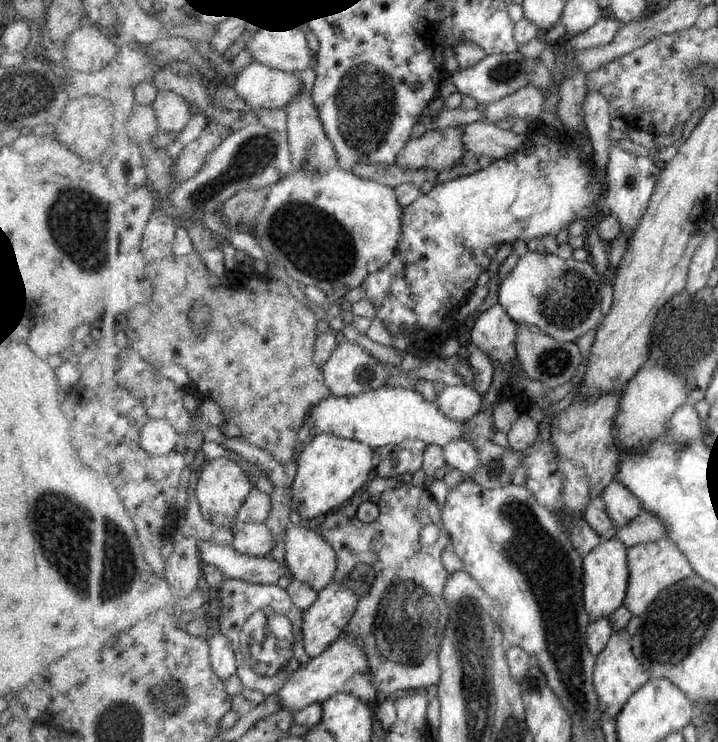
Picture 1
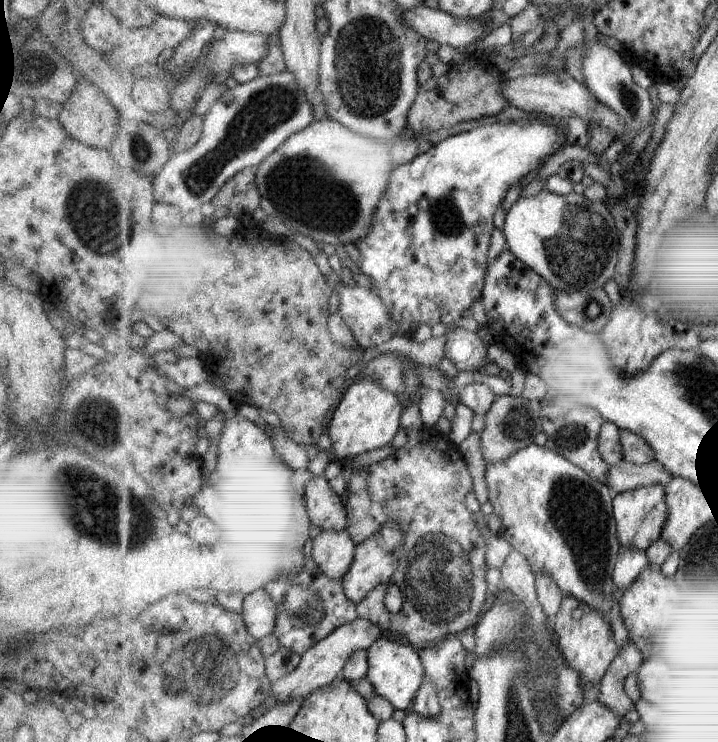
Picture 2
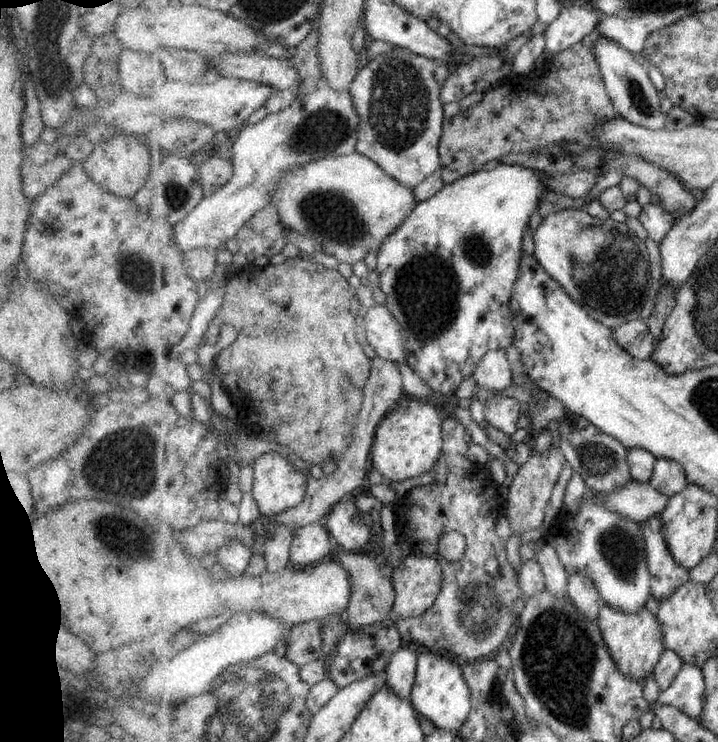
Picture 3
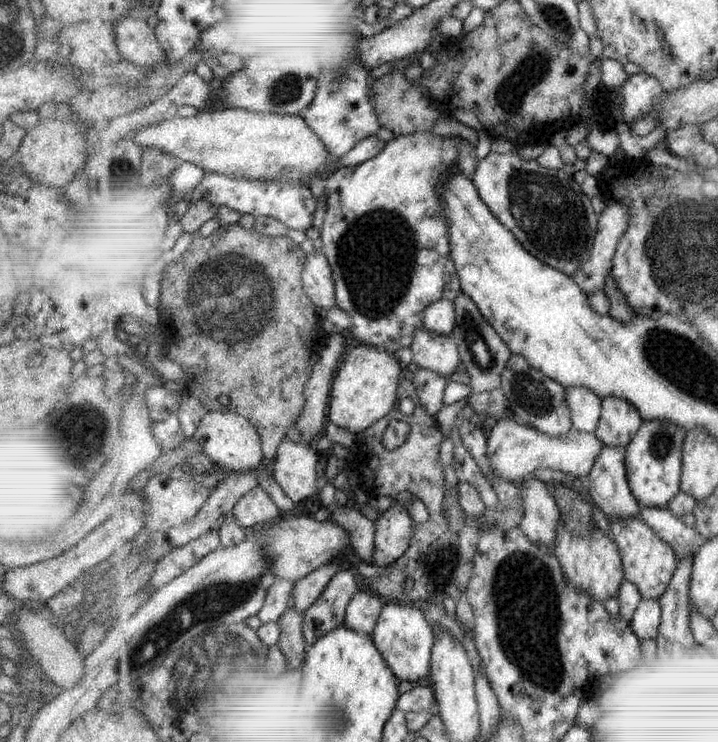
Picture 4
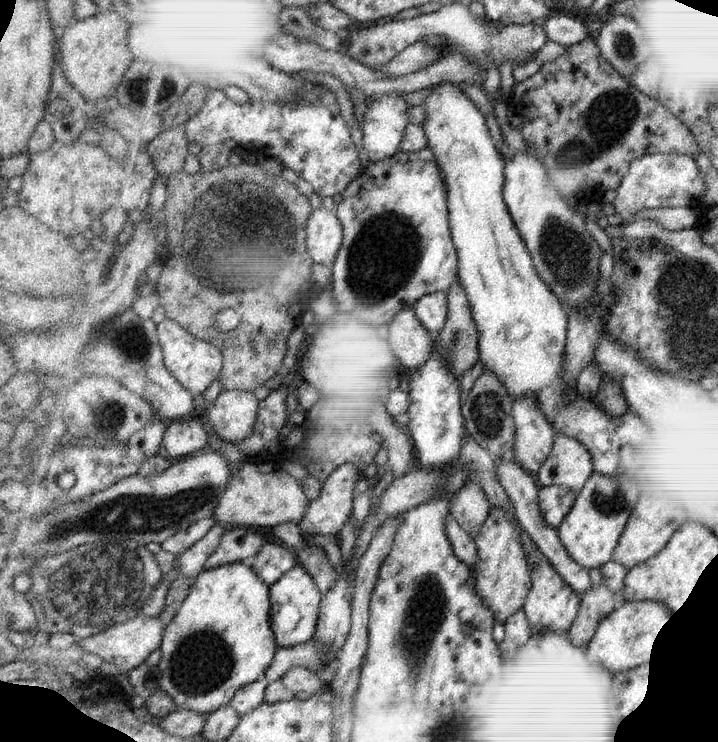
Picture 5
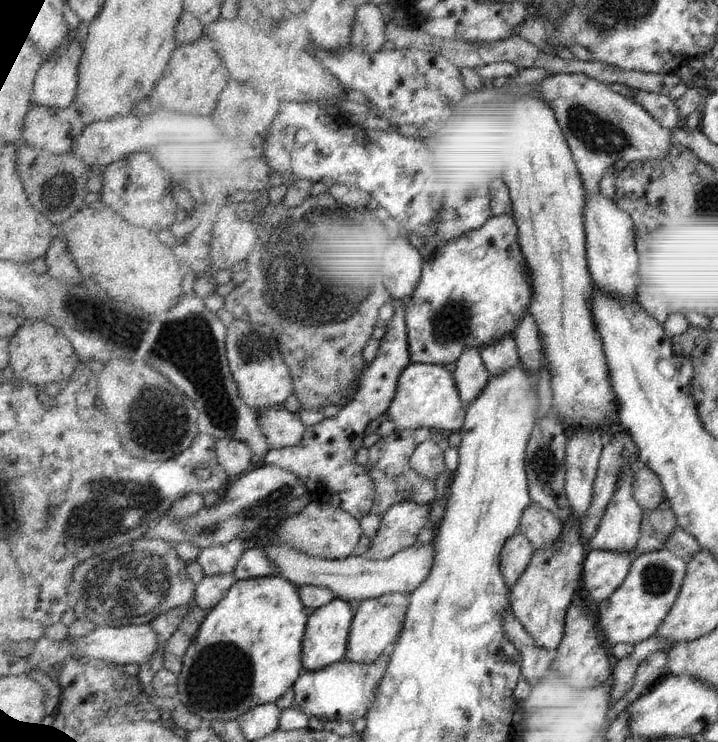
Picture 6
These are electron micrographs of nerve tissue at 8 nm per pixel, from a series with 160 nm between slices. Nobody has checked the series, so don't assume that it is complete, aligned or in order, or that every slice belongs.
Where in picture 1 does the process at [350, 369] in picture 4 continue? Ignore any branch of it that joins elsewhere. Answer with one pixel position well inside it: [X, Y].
[330, 471]

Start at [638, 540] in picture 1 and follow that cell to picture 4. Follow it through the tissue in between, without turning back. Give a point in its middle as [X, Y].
[515, 450]

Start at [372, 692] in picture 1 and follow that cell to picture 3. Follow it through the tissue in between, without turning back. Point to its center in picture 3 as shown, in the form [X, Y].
[335, 719]

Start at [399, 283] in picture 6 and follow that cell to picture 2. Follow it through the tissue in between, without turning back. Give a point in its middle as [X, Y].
[366, 313]

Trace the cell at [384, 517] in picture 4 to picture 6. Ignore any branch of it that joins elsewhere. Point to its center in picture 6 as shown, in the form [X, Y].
[401, 526]

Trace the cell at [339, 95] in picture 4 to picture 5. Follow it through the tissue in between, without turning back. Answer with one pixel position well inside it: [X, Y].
[385, 123]

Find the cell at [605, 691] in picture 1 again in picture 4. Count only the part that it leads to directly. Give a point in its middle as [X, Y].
[651, 562]

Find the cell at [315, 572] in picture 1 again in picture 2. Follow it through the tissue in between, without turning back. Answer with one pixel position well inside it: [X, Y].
[329, 512]

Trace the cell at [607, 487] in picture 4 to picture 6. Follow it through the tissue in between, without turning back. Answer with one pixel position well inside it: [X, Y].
[605, 572]

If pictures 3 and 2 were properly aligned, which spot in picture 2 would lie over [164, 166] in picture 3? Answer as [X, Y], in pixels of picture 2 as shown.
[131, 127]

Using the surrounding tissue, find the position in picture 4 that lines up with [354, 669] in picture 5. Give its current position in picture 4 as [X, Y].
[484, 666]

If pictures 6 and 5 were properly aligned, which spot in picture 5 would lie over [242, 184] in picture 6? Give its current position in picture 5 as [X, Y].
[146, 166]

